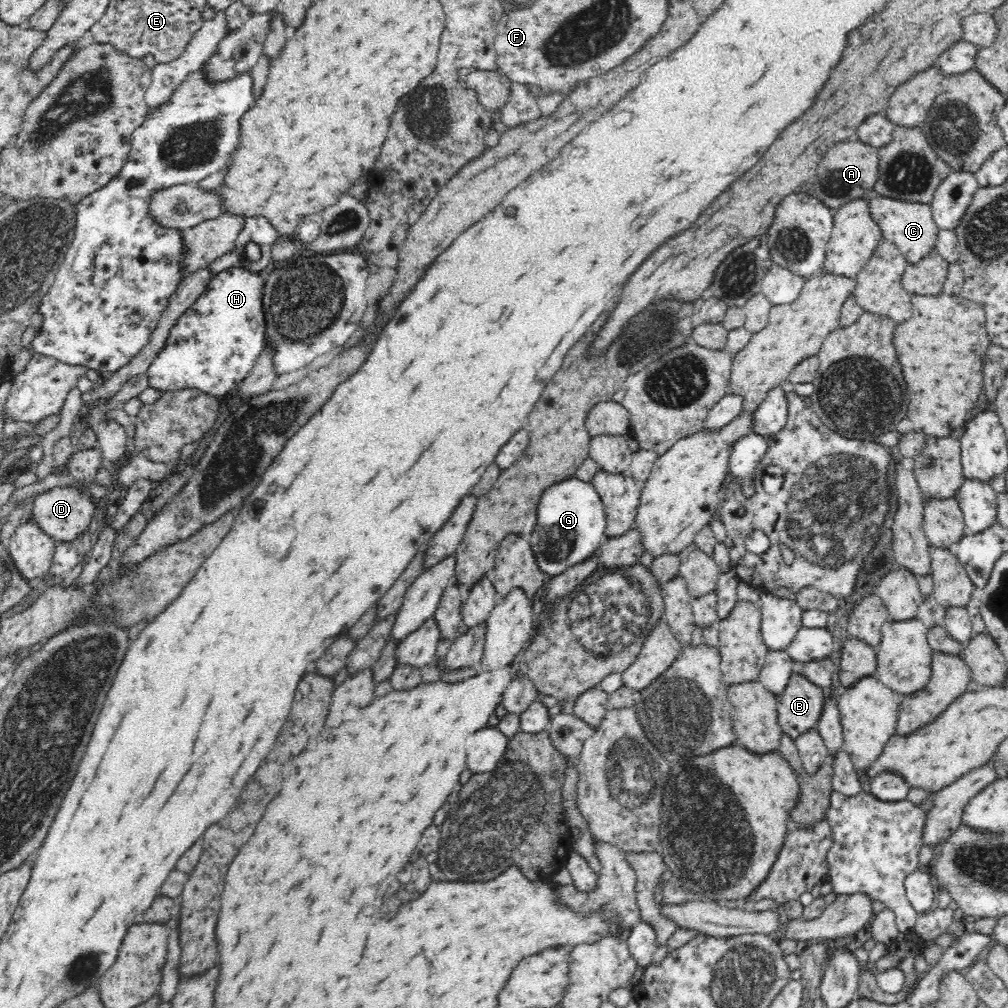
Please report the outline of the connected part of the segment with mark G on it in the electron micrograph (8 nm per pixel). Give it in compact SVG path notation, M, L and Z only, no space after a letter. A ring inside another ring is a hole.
M572 476L542 492L536 508L536 526L528 541L539 568L553 577L594 555L606 538L605 526L606 513L598 491L592 483Z

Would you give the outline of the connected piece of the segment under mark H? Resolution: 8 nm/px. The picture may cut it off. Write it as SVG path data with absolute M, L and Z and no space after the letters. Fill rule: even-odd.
M245 264L230 267L214 275L196 302L180 315L176 324L169 330L162 351L148 366L146 374L149 386L164 393L198 389L216 398L228 398L253 369L256 360L266 348L266 315L262 305L264 284L264 276L250 271Z

